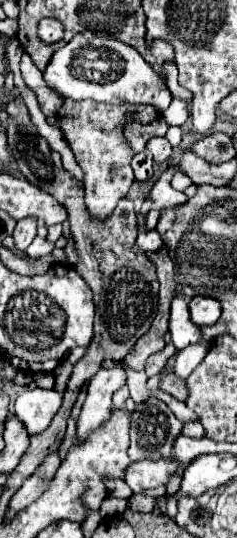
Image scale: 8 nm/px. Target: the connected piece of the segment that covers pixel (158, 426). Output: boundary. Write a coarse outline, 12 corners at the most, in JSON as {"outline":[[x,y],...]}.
{"outline":[[149,397],[131,413],[131,461],[169,457],[181,421]]}

